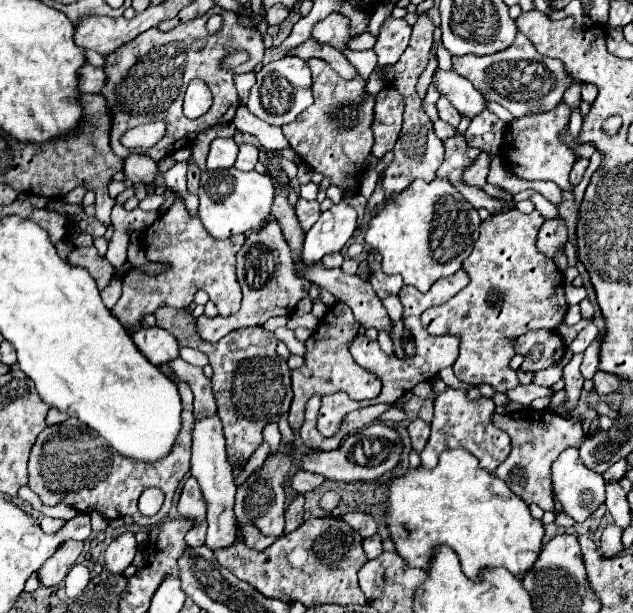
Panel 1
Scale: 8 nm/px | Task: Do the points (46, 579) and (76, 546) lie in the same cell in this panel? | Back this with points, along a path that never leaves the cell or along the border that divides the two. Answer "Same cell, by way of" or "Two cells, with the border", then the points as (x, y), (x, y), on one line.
Same cell, by way of (51, 573)

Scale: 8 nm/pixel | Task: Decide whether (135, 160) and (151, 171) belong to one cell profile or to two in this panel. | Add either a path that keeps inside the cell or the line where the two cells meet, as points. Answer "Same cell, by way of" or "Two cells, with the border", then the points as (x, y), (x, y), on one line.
Same cell, by way of (143, 165)

